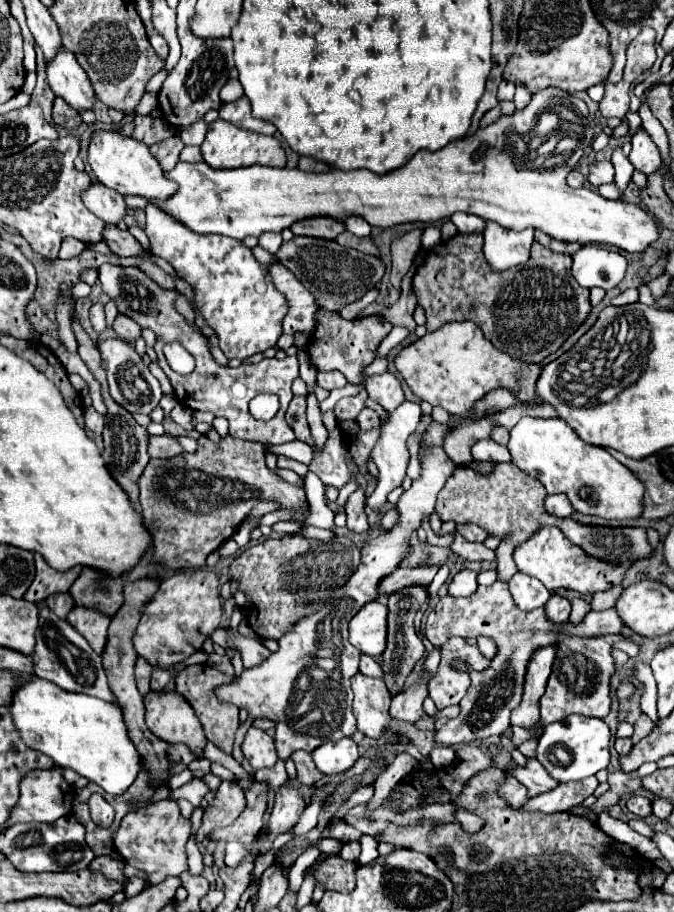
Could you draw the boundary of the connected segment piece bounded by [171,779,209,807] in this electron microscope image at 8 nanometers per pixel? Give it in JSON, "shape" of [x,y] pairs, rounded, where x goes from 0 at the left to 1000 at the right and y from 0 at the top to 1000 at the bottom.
{"shape":[[[292,854],[292,856],[280,856],[277,861],[272,861],[272,863],[266,863],[266,865],[257,865],[257,867],[254,867],[254,876],[260,876],[260,878],[277,876],[277,878],[286,880],[289,885],[295,885],[295,883],[298,883],[298,876],[301,876],[307,870],[310,870],[307,861]]]}

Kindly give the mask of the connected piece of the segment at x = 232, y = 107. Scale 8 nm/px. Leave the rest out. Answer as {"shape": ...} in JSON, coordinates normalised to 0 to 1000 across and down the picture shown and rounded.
{"shape":[[[355,106],[355,111],[343,111],[343,113],[331,113],[325,120],[325,128],[364,141],[364,144],[378,144],[387,148],[408,148],[408,137],[378,130],[372,126],[372,115],[366,111],[366,106]]]}

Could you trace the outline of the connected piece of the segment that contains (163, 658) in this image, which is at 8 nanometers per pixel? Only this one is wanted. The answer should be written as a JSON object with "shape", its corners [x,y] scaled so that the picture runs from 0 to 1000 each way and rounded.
{"shape":[[[313,624],[251,633],[236,641],[236,648],[212,670],[197,698],[200,714],[230,731],[248,731],[274,725],[286,716],[298,714],[301,703],[325,688],[328,674],[325,635]]]}

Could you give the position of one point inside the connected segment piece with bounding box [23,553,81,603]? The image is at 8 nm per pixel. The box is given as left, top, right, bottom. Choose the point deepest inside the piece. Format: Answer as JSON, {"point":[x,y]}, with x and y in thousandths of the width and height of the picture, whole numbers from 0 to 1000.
{"point":[70,637]}

